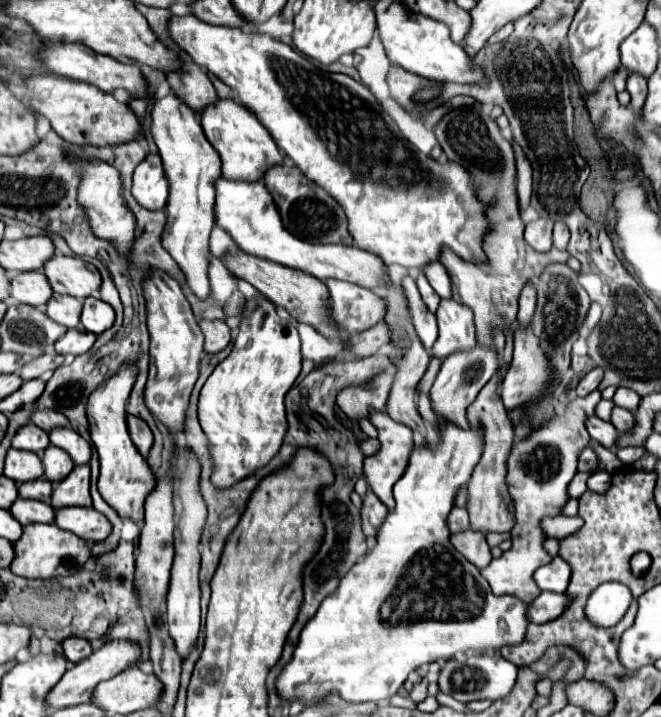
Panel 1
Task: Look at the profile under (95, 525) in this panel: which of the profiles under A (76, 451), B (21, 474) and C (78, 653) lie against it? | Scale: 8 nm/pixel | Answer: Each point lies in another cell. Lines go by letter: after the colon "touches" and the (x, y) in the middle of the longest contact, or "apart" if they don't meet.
A: apart
B: apart
C: apart

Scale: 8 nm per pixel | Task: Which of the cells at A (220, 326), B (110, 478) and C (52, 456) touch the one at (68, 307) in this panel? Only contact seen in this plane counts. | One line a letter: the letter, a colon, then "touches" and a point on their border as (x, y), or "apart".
A: apart
B: apart
C: apart

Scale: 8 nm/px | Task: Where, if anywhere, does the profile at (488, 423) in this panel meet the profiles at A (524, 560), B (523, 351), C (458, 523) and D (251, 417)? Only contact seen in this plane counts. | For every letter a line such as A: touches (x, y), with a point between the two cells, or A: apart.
A: touches (508, 489)
B: touches (501, 397)
C: touches (468, 516)
D: apart

